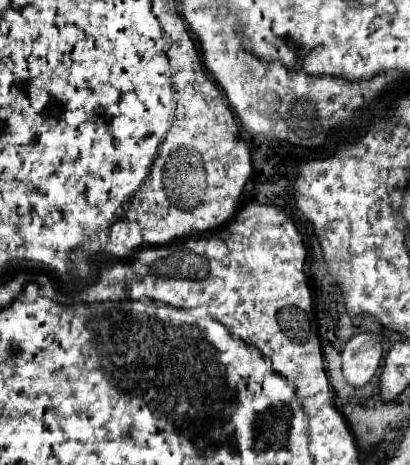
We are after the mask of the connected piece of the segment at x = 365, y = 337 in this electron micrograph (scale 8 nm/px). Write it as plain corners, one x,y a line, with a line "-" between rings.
360,332
352,336
342,352
342,372
348,384
364,386
376,374
382,358
380,338
372,332

